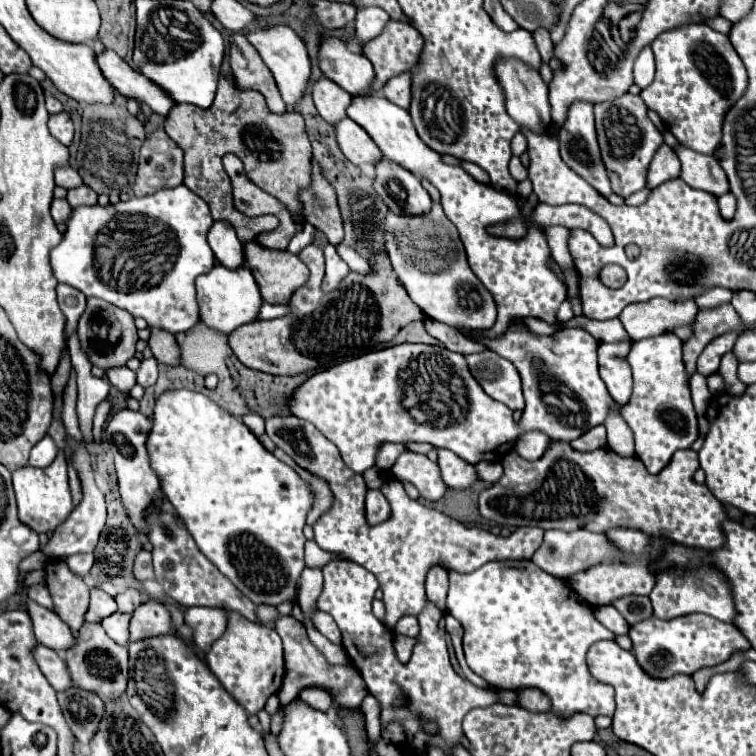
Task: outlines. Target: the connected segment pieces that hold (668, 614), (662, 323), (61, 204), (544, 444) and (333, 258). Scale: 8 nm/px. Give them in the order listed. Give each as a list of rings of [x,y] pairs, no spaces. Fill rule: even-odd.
[[[666,570],[660,574],[650,600],[653,607],[653,614],[657,618],[670,620],[670,618],[678,618],[678,616],[686,616],[686,614],[708,614],[712,618],[718,618],[722,622],[730,622],[734,618],[734,606],[732,606],[732,594],[728,584],[724,584],[724,576],[708,570],[696,570],[696,572],[682,572],[682,570]]]
[[[664,300],[630,304],[624,308],[624,330],[632,340],[664,334],[674,326],[688,326],[694,318],[694,300]]]
[[[54,198],[52,206],[50,206],[50,212],[52,212],[54,222],[66,222],[68,216],[70,216],[70,212],[72,212],[72,208],[70,208],[70,204],[66,200],[56,200]]]
[[[540,431],[531,432],[520,436],[520,440],[514,444],[514,448],[516,448],[516,452],[522,458],[526,458],[526,460],[538,460],[546,452],[546,448],[548,448],[550,442],[552,440],[548,436],[544,436],[544,433]]]
[[[326,244],[324,246],[324,256],[326,256],[326,276],[324,276],[324,282],[322,282],[322,288],[326,292],[334,290],[342,278],[346,278],[346,274],[350,272],[350,268],[346,266],[346,262],[336,254],[336,248],[332,244]]]

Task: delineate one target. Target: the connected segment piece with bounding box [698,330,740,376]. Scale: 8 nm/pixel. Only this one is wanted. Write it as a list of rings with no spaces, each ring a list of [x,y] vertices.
[[[732,330],[732,332],[726,332],[726,334],[714,338],[714,340],[704,348],[704,352],[698,356],[698,372],[700,372],[702,376],[710,376],[710,374],[718,372],[720,358],[734,348],[734,342],[736,342],[738,336],[740,336],[740,332]]]

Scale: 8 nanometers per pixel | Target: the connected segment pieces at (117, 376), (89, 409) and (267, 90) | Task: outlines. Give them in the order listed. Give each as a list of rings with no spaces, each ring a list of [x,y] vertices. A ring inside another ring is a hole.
[[[108,368],[106,372],[112,386],[116,386],[120,392],[130,392],[136,384],[136,376],[130,368]]]
[[[72,332],[68,338],[68,350],[70,350],[72,368],[74,368],[76,380],[78,380],[78,406],[76,406],[78,422],[80,422],[80,430],[82,430],[88,446],[92,446],[94,410],[102,400],[106,400],[112,386],[108,384],[108,380],[96,378],[92,374],[92,364],[88,364],[88,356],[84,356],[84,350],[80,348],[76,332]]]
[[[232,34],[228,42],[230,42],[230,66],[238,86],[246,90],[258,90],[266,98],[266,104],[274,114],[284,114],[286,104],[280,98],[276,82],[272,80],[266,64],[260,60],[256,48],[252,48],[252,44],[246,40],[244,34]]]

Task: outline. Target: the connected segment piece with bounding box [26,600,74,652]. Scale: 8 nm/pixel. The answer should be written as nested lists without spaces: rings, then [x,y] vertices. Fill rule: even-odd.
[[[26,600],[26,612],[28,612],[28,616],[32,616],[32,630],[40,644],[44,644],[56,652],[64,652],[74,644],[74,636],[72,636],[70,628],[58,618],[56,612],[52,612],[32,600]]]

